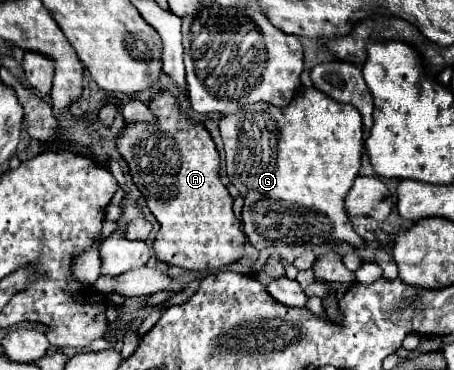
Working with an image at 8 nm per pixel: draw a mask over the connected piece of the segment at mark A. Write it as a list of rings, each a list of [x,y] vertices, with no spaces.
[[[169,91],[153,97],[149,109],[157,115],[157,123],[127,125],[117,139],[117,149],[161,225],[153,243],[157,259],[189,271],[213,271],[239,261],[247,237],[233,215],[233,197],[219,179],[219,153],[209,131],[185,119]]]

